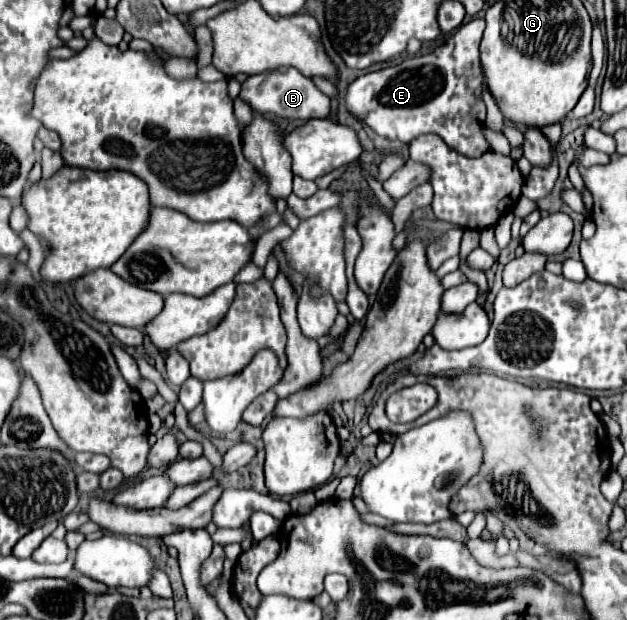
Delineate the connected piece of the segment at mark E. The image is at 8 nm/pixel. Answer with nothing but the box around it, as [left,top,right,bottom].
[346,17,490,157]

